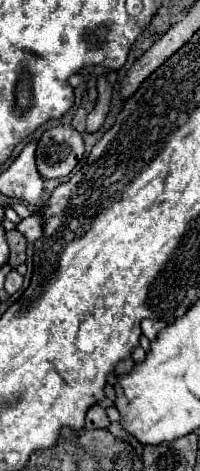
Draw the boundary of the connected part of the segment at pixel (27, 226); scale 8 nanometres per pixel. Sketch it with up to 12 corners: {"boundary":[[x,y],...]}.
{"boundary":[[38,210],[16,224],[16,230],[28,242],[36,242],[40,236]]}

